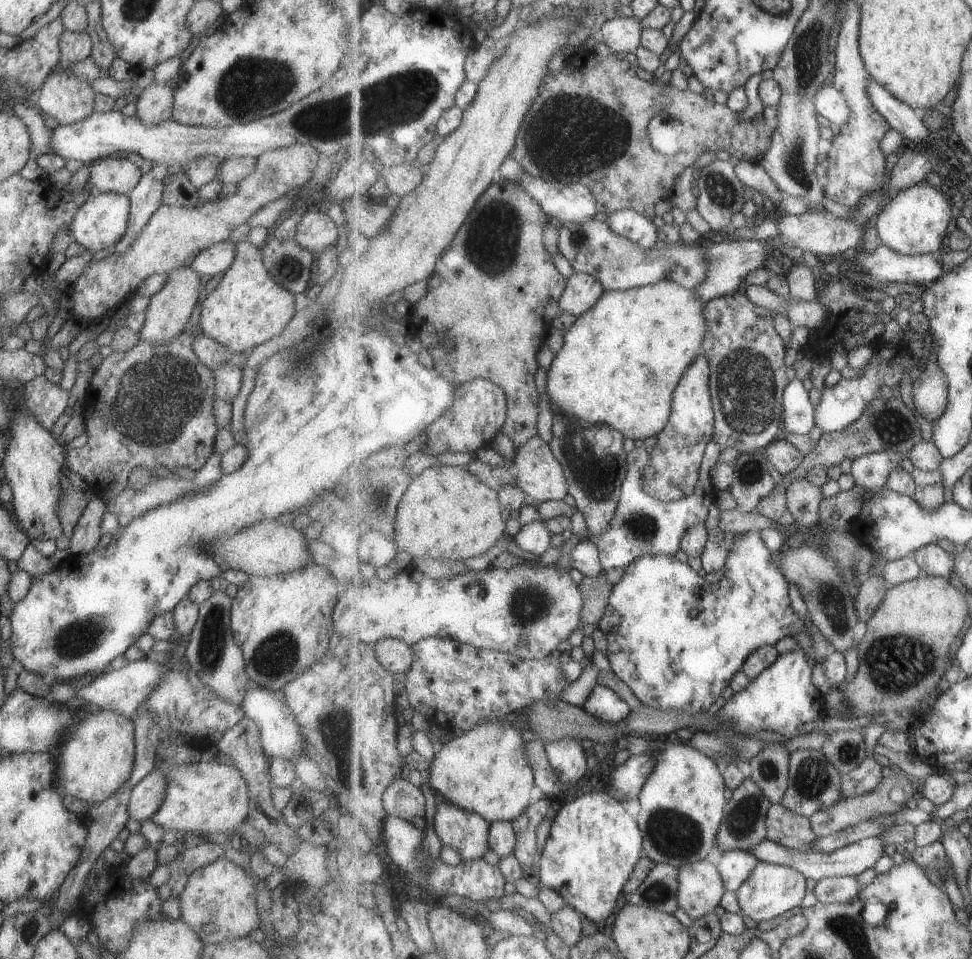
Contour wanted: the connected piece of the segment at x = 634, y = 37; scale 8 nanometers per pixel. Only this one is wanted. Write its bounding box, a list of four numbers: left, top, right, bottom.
[601,17,645,54]

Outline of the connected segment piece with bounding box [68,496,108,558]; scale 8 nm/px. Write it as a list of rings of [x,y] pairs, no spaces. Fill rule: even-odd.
[[[95,496],[82,512],[76,523],[74,534],[70,537],[69,554],[77,558],[80,554],[89,553],[100,541],[102,536],[101,523],[104,514],[108,512],[104,500]]]

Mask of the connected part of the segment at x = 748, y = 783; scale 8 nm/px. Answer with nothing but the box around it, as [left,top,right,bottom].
[717,774,773,854]

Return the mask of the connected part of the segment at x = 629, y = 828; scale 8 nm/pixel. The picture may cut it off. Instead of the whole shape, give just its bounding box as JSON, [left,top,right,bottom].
[540,789,644,924]

